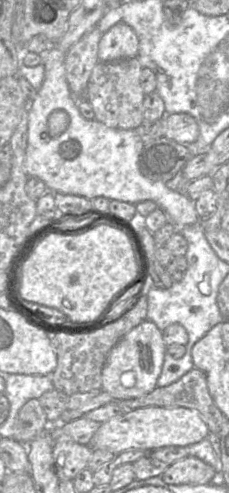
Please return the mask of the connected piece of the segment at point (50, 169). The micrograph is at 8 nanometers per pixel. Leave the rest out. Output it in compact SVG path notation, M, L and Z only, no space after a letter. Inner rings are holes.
M55 45L43 54L44 81L28 106L26 174L41 179L48 191L53 193L72 194L91 200L103 196L133 205L151 200L176 227L198 224L200 219L195 210L195 201L165 182L151 180L142 175L138 159L144 140L135 130L113 129L96 119L87 120L81 115L78 98L73 96L67 83L65 59L66 52ZM55 110L67 112L70 124L61 135L52 137L48 131L48 118Z

